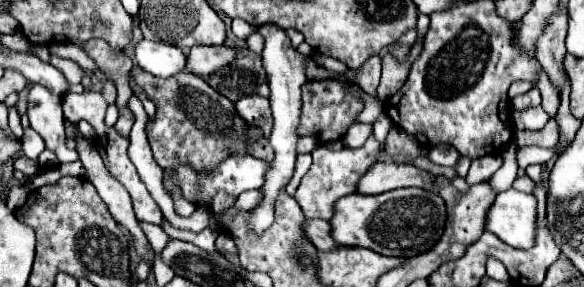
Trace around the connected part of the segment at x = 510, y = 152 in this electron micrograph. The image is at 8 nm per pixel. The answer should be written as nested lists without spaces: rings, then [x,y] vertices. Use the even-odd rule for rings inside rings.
[[[510,142],[504,150],[502,150],[502,166],[494,172],[494,176],[490,178],[490,184],[494,190],[508,190],[512,188],[512,182],[516,180],[516,170],[518,170],[518,164],[516,164],[516,152],[518,152],[518,146],[516,142]]]

